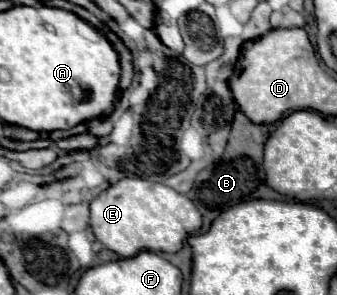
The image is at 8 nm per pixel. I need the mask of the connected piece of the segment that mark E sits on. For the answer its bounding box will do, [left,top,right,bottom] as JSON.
[89,177,201,257]

